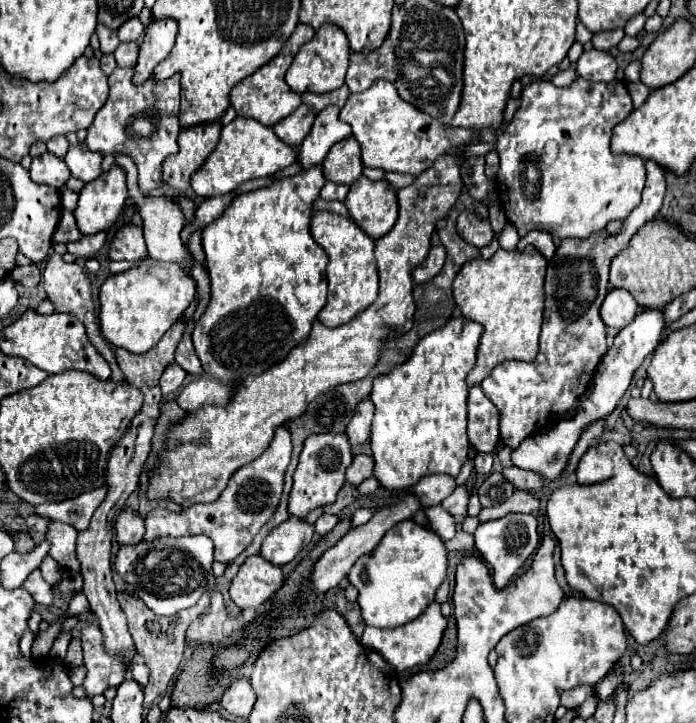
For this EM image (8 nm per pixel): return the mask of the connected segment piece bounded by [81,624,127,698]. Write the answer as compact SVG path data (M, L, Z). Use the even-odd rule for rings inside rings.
M87 624L81 628L81 646L87 668L83 686L87 686L89 698L103 694L109 686L117 688L127 678L127 664L121 656L109 656L103 646L103 632L97 624Z

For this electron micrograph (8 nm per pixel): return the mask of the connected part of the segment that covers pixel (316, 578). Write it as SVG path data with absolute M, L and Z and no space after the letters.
M409 496L409 498L403 498L401 502L397 502L397 504L389 506L389 508L379 510L377 514L373 514L373 518L371 518L367 524L349 530L347 536L343 536L333 548L329 548L329 550L319 558L319 562L315 564L313 578L311 578L311 592L315 592L315 594L325 594L327 590L335 588L335 586L349 574L349 568L351 568L361 556L369 554L369 552L381 542L383 534L385 534L389 528L393 528L393 526L399 524L401 520L411 518L417 510L421 510L421 504L415 500L415 496Z

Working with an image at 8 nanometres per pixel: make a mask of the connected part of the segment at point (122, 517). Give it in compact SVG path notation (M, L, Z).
M121 512L115 522L115 542L121 544L137 544L143 540L145 524L143 518L135 512Z

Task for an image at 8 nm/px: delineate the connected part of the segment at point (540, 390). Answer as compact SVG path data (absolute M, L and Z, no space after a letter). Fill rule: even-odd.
M645 162L647 182L641 204L625 218L617 236L605 230L587 240L563 240L549 260L545 278L545 312L541 330L541 350L533 362L503 362L481 382L483 394L501 410L501 440L517 448L533 432L557 422L571 412L587 392L593 372L607 352L605 324L599 316L601 302L609 292L609 264L635 232L655 218L665 196L665 172L653 162Z

